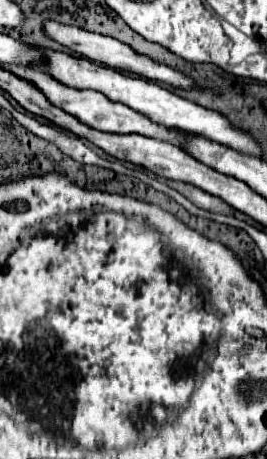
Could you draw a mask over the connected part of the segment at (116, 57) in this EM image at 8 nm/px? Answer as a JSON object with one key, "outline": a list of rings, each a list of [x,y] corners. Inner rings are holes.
{"outline":[[[46,20],[42,22],[42,28],[44,28],[44,34],[70,48],[72,52],[92,60],[92,62],[100,62],[100,64],[106,64],[110,68],[116,68],[116,70],[122,70],[122,72],[130,72],[130,74],[136,74],[136,76],[142,76],[142,78],[150,78],[150,80],[162,80],[162,82],[168,82],[168,84],[174,84],[178,88],[190,88],[192,86],[192,80],[186,76],[186,74],[180,74],[178,70],[172,70],[170,66],[164,66],[164,64],[156,64],[152,62],[150,58],[144,58],[140,54],[136,54],[130,46],[110,38],[110,36],[102,36],[102,34],[94,34],[94,32],[88,32],[88,30],[82,30],[78,26],[68,26],[68,24],[60,24],[60,22],[54,22],[54,20]]]}

